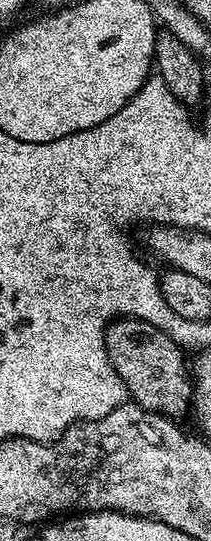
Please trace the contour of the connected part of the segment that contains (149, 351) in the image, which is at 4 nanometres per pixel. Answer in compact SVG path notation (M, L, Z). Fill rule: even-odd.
M126 317L121 319L116 319L107 324L107 330L104 331L103 337L105 339L105 349L107 350L107 356L111 362L111 368L114 369L115 373L121 377L121 381L124 382L124 385L127 390L128 396L134 402L138 403L140 407L144 407L147 411L156 411L158 415L168 416L176 421L182 420L182 415L192 410L193 407L193 382L192 376L189 374L189 363L186 359L183 360L183 355L185 355L184 348L180 347L178 343L174 343L170 337L166 336L161 329L154 328L153 325L149 325L145 321L140 319L128 319Z

